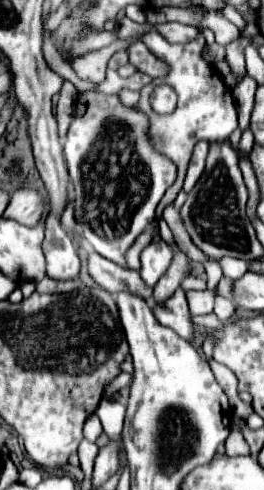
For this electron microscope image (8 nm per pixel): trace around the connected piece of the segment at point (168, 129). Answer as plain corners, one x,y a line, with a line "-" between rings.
150,31
150,33
146,33
142,37
142,41
158,59
162,59
162,61
166,61
170,65
170,73
164,79
154,79
150,85
146,85
140,91
140,101
138,101
136,107
140,111
146,111
148,115
156,115
152,111
152,105
150,105
152,91
158,85
172,85
174,91
178,91
178,107
174,109
174,113
156,115
154,119
150,119
150,123
152,123
150,135
154,135
154,143
158,143
158,149
166,151
166,155
170,155
170,159
178,167
178,179
168,189
168,193
164,195
164,199
162,199
162,203
158,207
158,215
160,215
162,209
168,203
172,203
176,199
178,191
182,189
186,167
188,167
194,145
198,141
202,141
202,139
206,139
206,141
226,141
230,137
230,133
238,127
238,117
236,117
236,103
234,103
232,91
222,81
218,71
202,59
202,51
206,47
202,35
198,39
194,39
194,43
180,45
180,43
168,43
160,33

